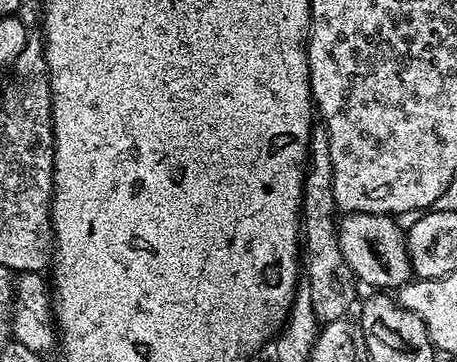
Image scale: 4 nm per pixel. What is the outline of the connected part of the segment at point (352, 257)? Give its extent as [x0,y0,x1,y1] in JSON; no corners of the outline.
[337,213,414,291]

